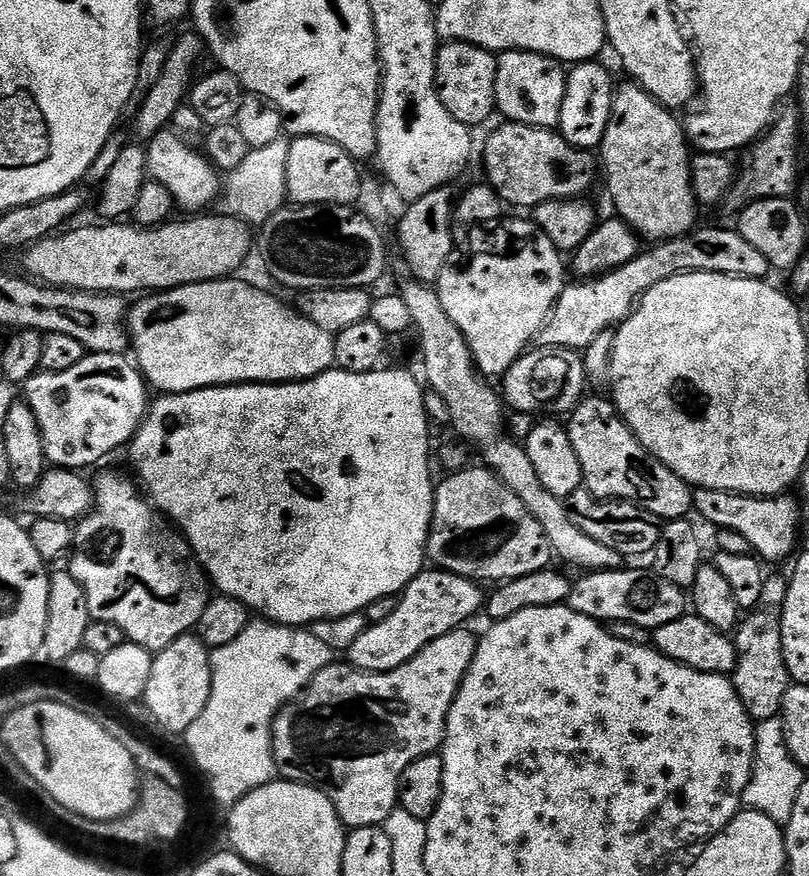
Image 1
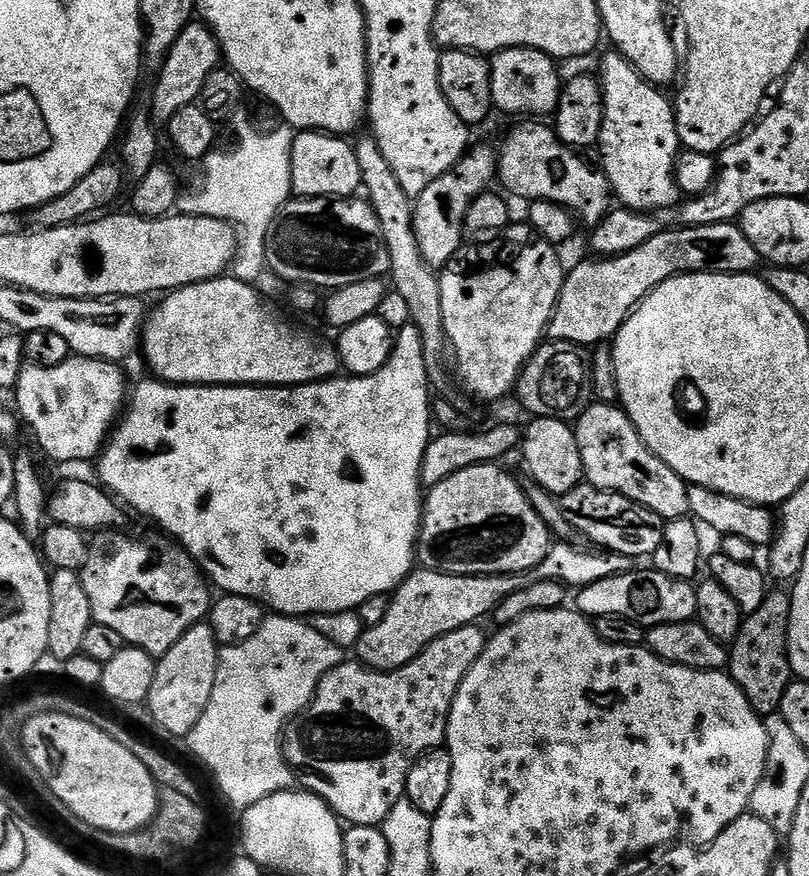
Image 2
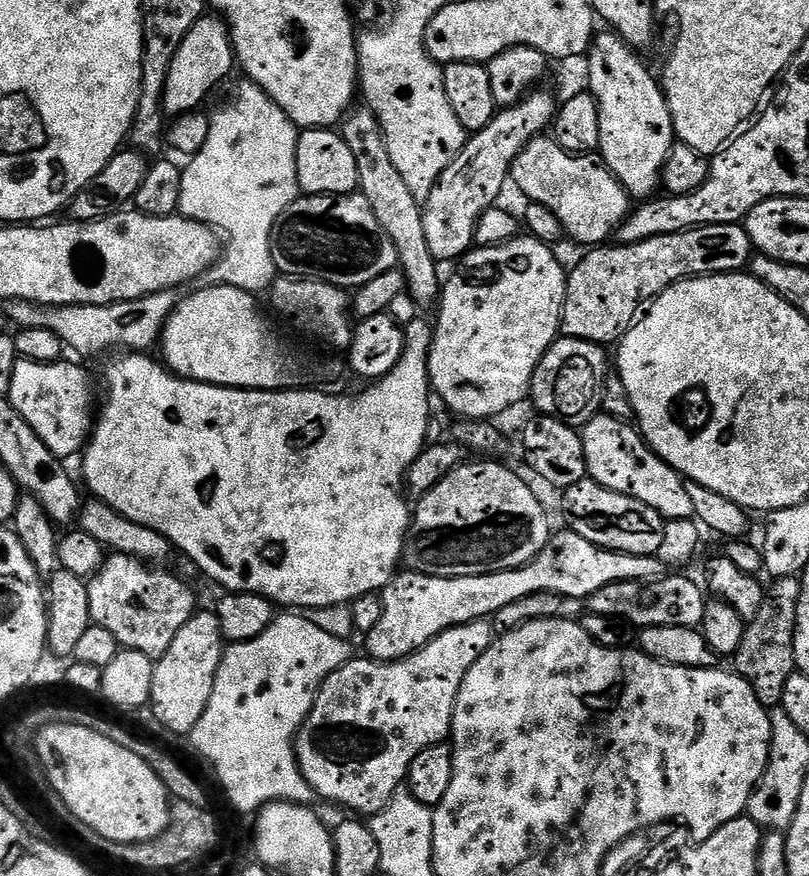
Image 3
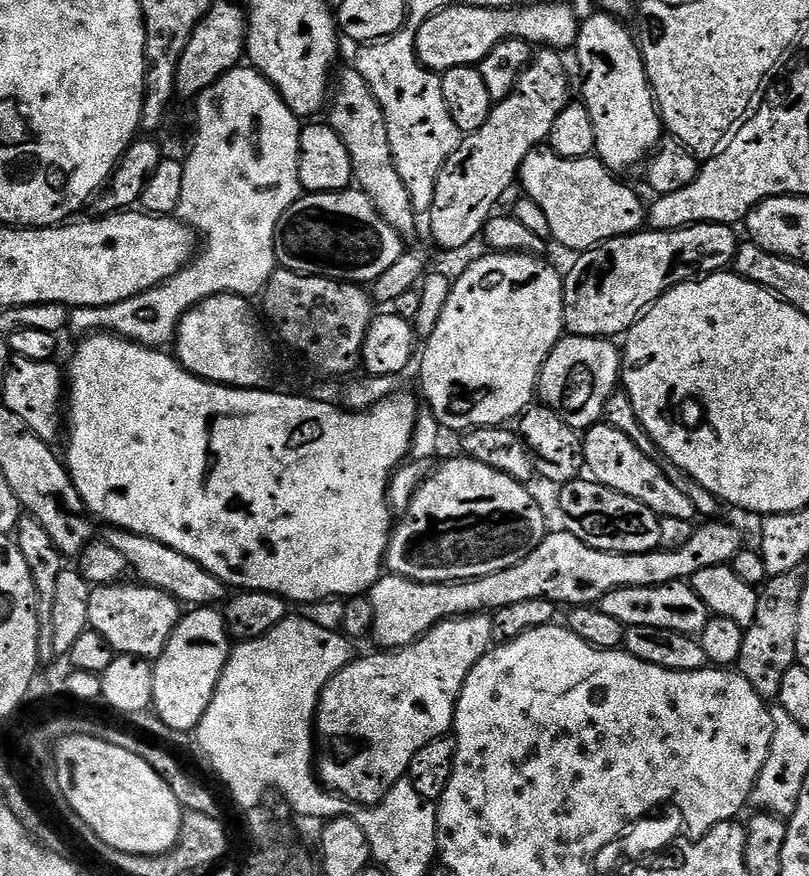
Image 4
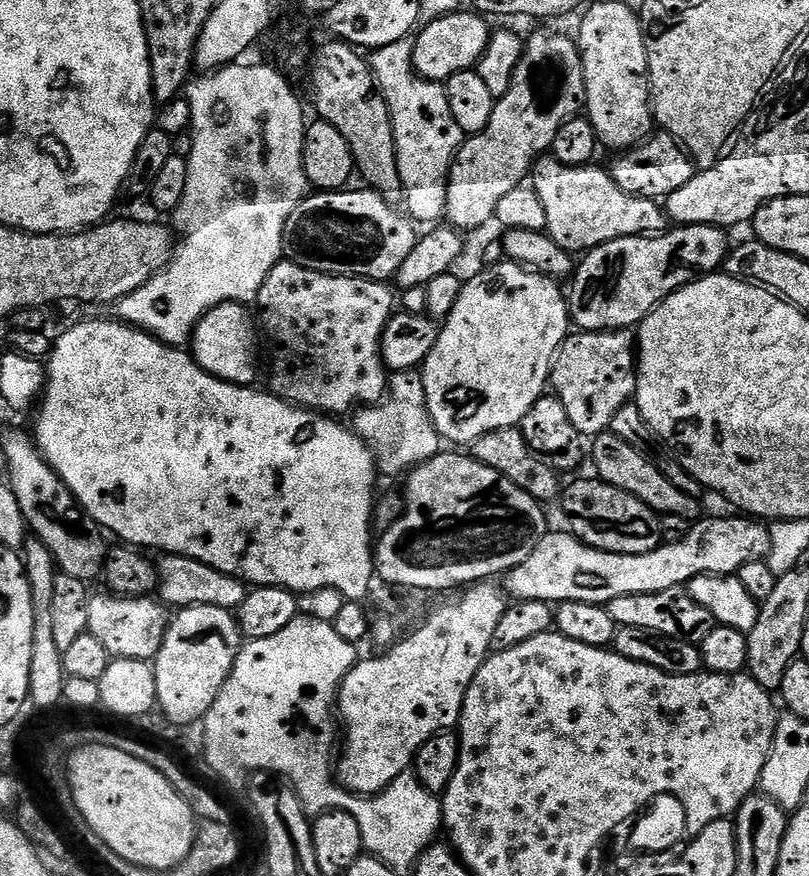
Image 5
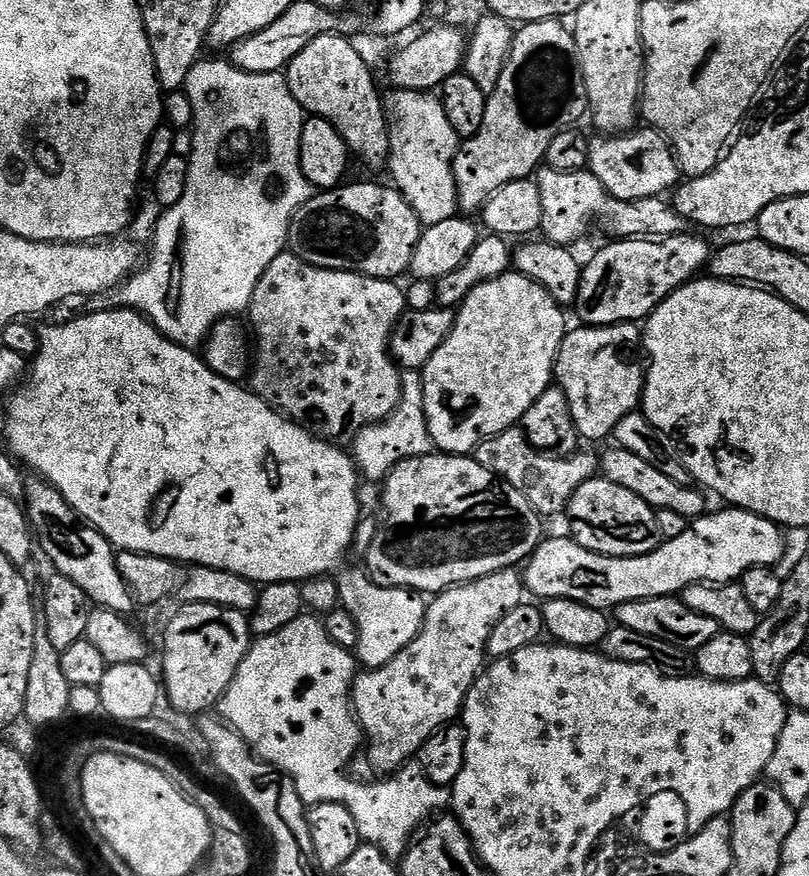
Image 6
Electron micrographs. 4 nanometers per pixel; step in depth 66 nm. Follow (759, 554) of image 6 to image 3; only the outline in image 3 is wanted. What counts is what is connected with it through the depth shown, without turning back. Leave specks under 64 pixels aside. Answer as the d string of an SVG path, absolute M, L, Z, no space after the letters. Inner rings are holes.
M563 531L557 536L556 533L549 535L546 546L530 562L510 570L498 570L473 576L435 576L411 570L397 571L392 581L379 593L382 614L374 628L363 637L364 648L368 651L365 653L382 664L394 662L422 650L422 646L429 644L438 634L475 620L488 620L494 614L498 614L498 610L503 610L507 604L526 598L529 594L550 592L555 596L567 598L569 601L572 599L584 602L589 596L602 590L602 586L610 586L614 582L626 582L627 580L654 580L665 575L666 565L655 556L611 552L608 548L600 548L590 543L574 531Z

